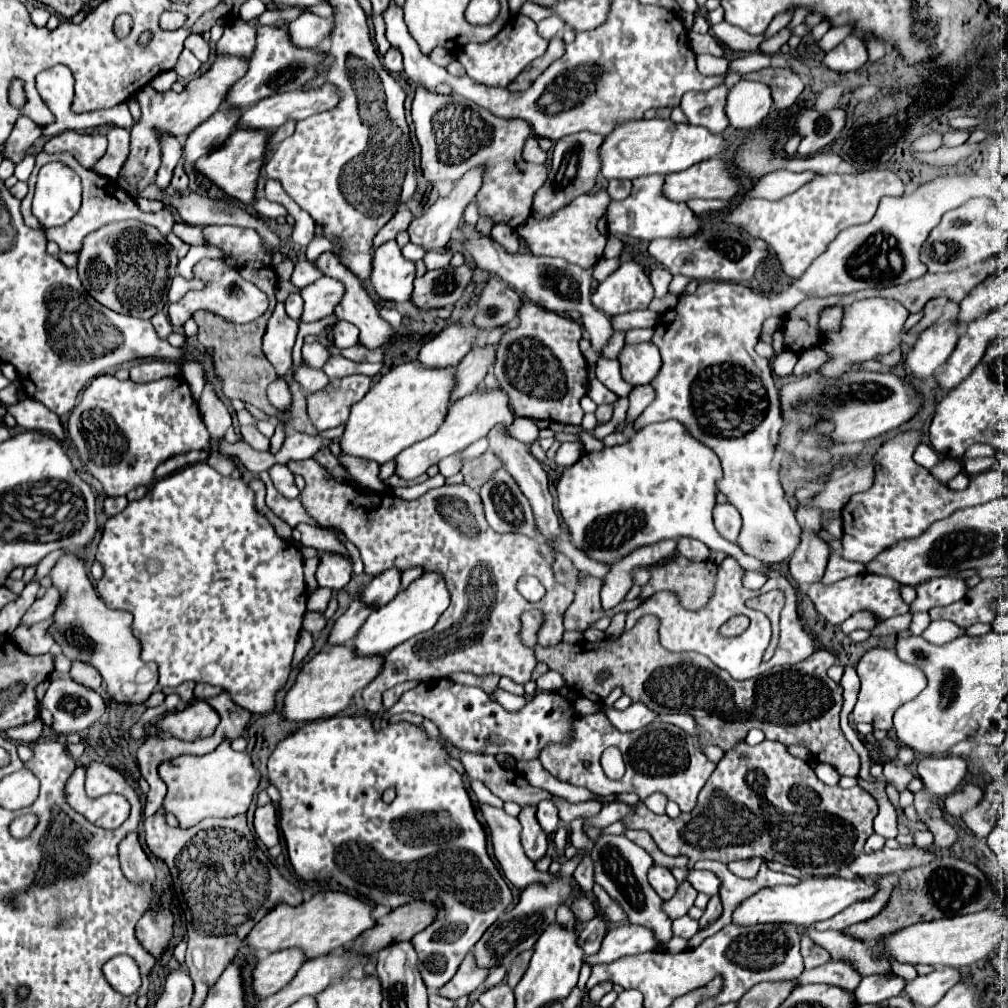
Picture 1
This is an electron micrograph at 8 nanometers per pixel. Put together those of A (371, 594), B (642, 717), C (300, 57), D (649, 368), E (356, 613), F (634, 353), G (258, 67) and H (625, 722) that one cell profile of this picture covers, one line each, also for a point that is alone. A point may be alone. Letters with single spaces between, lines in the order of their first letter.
A
B H
C G
D F
E

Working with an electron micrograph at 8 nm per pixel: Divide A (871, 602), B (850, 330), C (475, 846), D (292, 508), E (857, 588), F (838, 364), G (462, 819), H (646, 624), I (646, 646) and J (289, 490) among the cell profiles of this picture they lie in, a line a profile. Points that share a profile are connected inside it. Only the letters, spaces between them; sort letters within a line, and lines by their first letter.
A E
B F
C G
D
H I
J

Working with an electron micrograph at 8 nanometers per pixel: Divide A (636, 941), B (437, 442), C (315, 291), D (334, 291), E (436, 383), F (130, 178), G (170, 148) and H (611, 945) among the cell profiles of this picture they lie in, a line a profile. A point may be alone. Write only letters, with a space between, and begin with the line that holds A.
A H
B
C D
E
F
G

